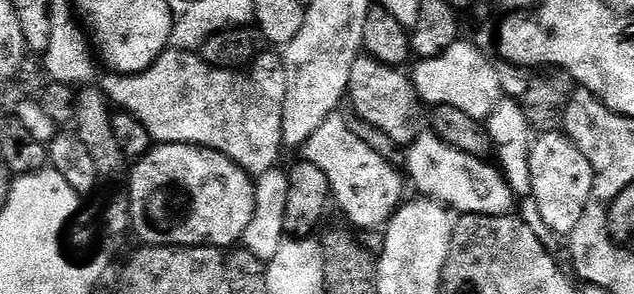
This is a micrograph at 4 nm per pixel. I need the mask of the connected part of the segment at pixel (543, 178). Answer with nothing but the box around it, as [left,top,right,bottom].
[530,132,594,235]

